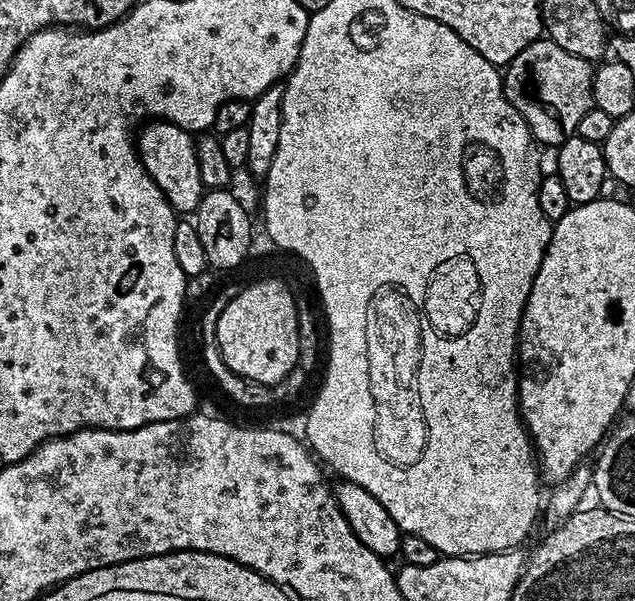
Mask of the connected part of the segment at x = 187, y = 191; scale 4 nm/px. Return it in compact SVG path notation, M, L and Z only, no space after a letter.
M153 119L145 124L148 125L141 132L139 129L135 141L144 172L154 178L158 190L162 190L166 202L170 202L177 214L195 213L206 191L202 182L202 170L198 170L197 137L168 120Z

